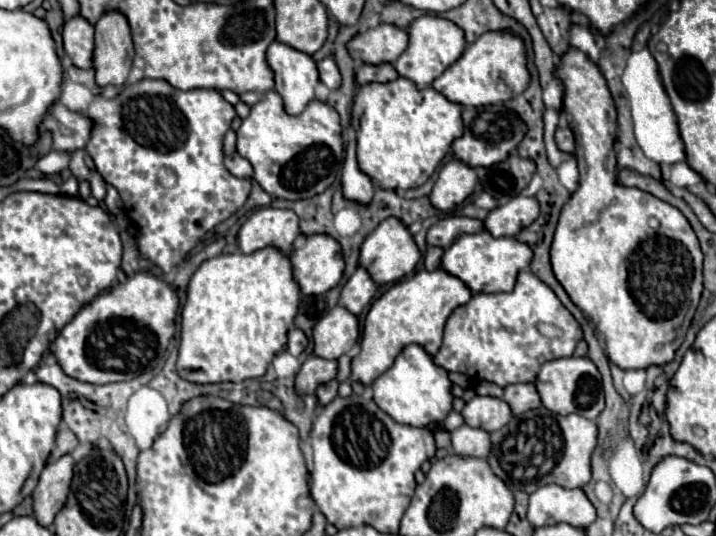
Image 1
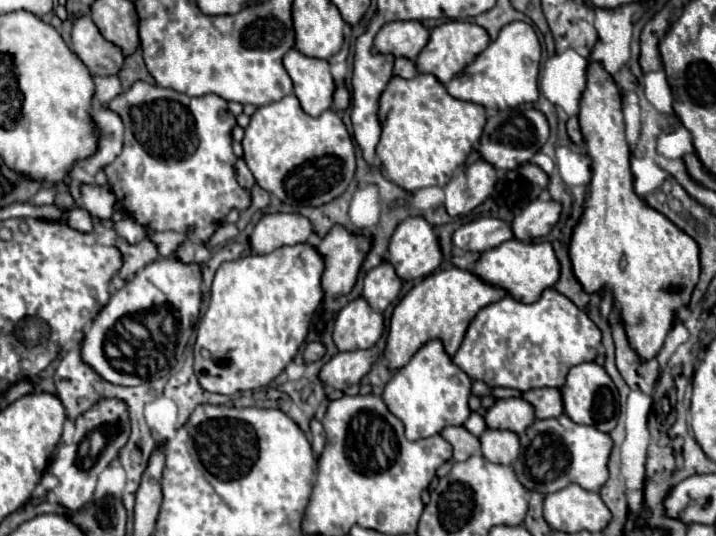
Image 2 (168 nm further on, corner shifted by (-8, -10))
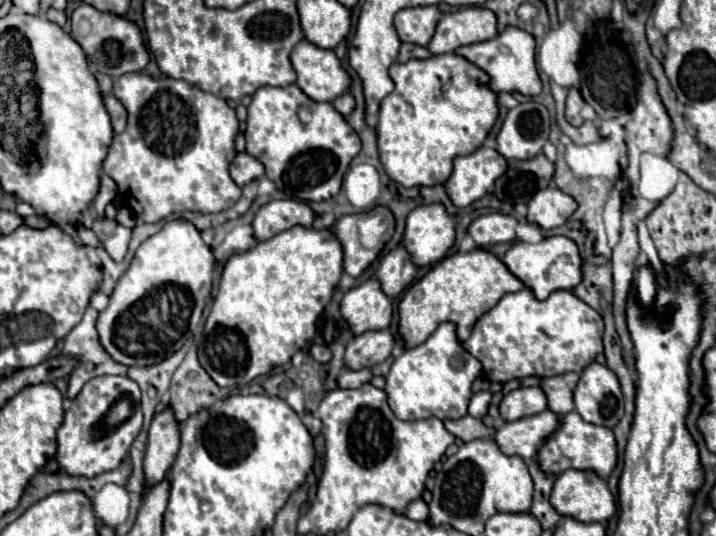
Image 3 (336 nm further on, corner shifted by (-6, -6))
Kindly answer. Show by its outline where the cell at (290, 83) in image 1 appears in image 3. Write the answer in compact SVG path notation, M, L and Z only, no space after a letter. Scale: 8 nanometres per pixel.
M307 39L299 41L291 53L291 63L297 73L297 85L317 101L333 101L343 95L351 77L341 67L341 59L333 49L321 49Z

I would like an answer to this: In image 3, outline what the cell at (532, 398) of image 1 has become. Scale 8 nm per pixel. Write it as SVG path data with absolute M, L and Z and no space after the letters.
M573 371L541 381L541 387L549 399L551 411L565 415L565 413L571 413L575 409L573 391L575 391L577 381L579 381L579 373L573 373Z

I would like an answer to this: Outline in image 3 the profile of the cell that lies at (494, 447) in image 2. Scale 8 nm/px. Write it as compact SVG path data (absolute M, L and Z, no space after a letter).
M545 409L519 421L503 423L495 433L495 441L505 455L519 455L523 459L531 459L539 453L545 439L553 435L559 427L561 415Z

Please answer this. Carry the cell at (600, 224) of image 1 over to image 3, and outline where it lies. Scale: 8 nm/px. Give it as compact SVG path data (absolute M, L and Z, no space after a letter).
M637 267L635 275L635 289L637 289L637 301L643 307L649 307L657 293L657 283L651 267Z

